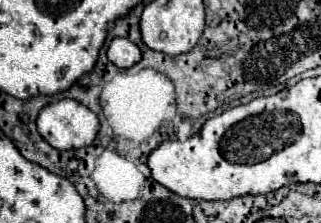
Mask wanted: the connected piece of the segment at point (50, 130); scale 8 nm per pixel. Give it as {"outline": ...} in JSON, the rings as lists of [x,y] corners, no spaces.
{"outline":[[[60,100],[40,110],[36,120],[40,136],[56,150],[90,146],[100,130],[98,116],[76,100]]]}

